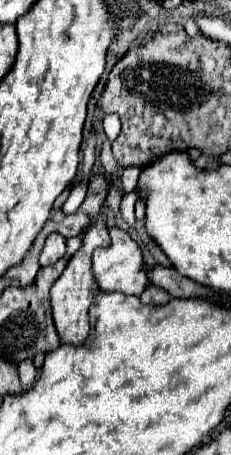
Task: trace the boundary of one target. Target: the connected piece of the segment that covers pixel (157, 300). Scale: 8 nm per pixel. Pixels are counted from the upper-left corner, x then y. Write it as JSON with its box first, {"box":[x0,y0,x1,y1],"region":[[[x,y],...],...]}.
{"box":[139,285,171,305],"region":[[[149,285],[147,289],[145,289],[145,293],[139,297],[141,299],[141,303],[153,303],[153,305],[165,305],[165,303],[169,303],[171,301],[171,295],[165,291],[165,289],[161,289],[161,287],[155,287],[155,285]]]}

